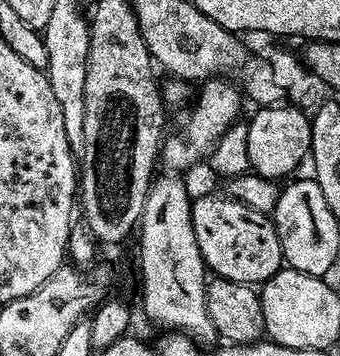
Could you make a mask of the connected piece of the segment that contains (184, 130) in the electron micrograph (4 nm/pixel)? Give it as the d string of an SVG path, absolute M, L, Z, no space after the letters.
M213 78L205 80L199 85L200 93L191 101L192 109L184 116L184 121L177 126L176 132L169 131L165 135L163 144L160 145L159 163L164 164L165 169L173 173L180 174L183 168L192 168L200 159L207 157L212 151L212 147L222 138L224 131L230 125L237 123L240 112L240 100L242 93L235 84Z

